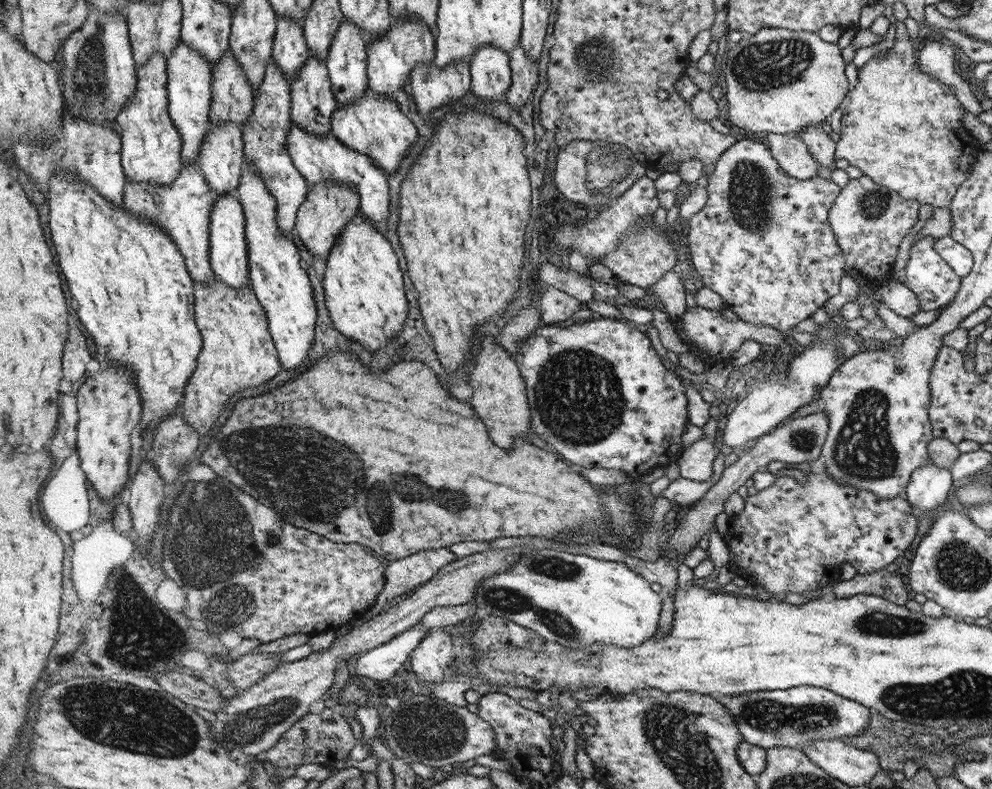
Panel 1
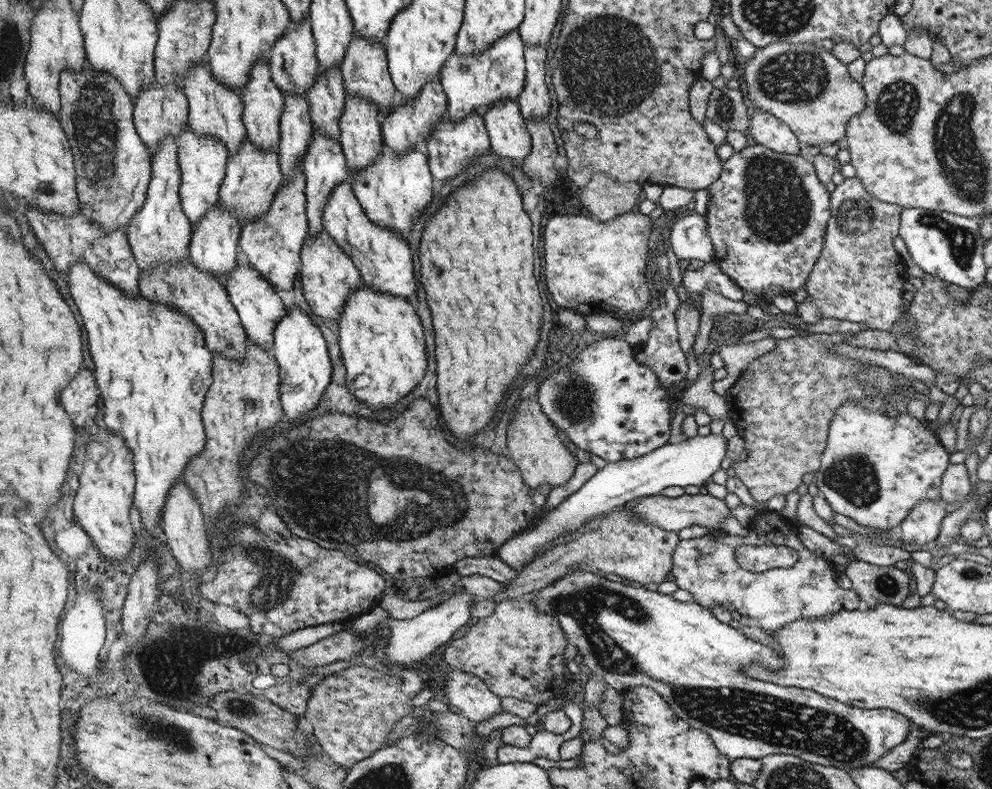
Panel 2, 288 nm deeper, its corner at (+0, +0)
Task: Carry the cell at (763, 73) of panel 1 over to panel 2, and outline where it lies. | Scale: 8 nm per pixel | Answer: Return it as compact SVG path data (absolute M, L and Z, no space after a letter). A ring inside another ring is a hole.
M775 42L763 48L757 48L749 64L745 64L743 72L737 74L741 82L747 86L749 100L759 108L759 112L765 112L777 120L781 120L791 134L801 142L801 146L813 146L823 148L831 144L843 144L847 138L847 122L853 116L859 116L867 108L867 94L861 84L857 84L845 70L845 64L837 60L831 52L823 50L821 44L789 44L789 42Z

